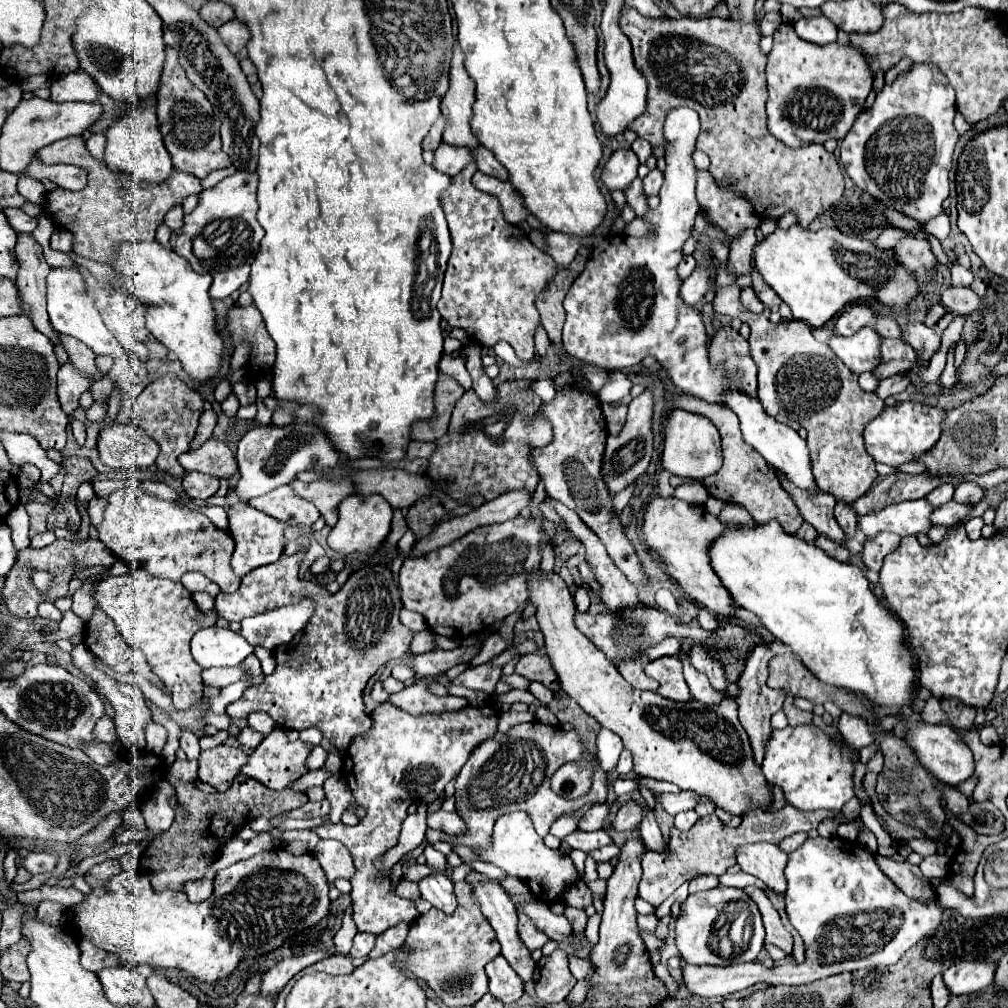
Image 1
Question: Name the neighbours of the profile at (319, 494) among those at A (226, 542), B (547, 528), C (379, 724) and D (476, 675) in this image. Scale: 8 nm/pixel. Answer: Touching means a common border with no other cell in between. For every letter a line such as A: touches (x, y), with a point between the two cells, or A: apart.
A: apart
B: apart
C: apart
D: apart

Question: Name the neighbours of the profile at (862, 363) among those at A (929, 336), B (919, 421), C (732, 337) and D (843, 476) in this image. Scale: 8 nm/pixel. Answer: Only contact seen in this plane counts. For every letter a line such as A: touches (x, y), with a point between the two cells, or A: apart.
A: apart
B: apart
C: apart
D: touches (839, 357)

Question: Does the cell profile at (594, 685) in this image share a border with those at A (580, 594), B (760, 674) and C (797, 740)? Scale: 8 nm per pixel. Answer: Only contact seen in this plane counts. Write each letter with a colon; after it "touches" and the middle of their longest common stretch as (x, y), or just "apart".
A: touches (572, 597)
B: touches (747, 735)
C: touches (765, 777)

